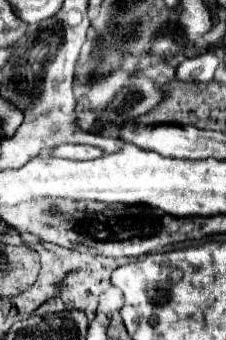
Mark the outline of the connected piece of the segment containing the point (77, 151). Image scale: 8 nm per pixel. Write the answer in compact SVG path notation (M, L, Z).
M60 145L52 149L50 155L64 157L64 159L98 159L104 155L104 151L90 145Z

